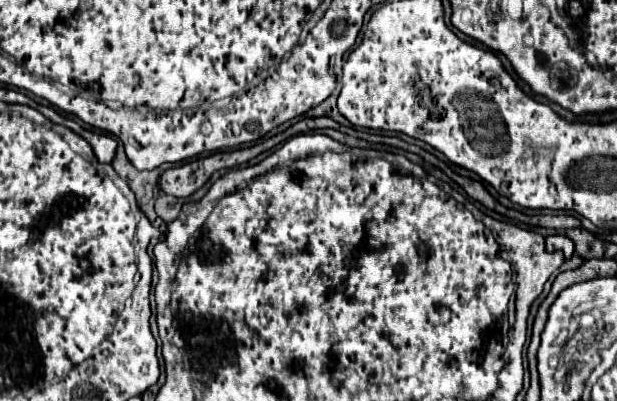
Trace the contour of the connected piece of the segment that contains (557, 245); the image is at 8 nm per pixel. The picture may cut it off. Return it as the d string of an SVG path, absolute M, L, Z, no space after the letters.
M551 235L551 237L547 237L547 251L563 251L563 255L565 255L565 259L571 259L571 255L573 255L573 249L575 249L575 245L573 245L573 241L569 241L569 237L565 237L565 235Z

